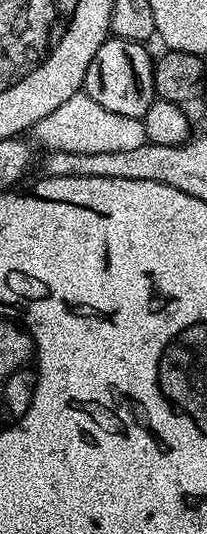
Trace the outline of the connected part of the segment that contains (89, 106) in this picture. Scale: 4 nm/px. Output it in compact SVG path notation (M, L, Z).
M83 93L58 105L54 113L46 113L46 117L36 123L35 135L35 142L40 142L49 152L119 153L125 149L138 149L138 145L148 142L143 119L122 117L122 113L110 113L110 109L102 109L98 101Z

